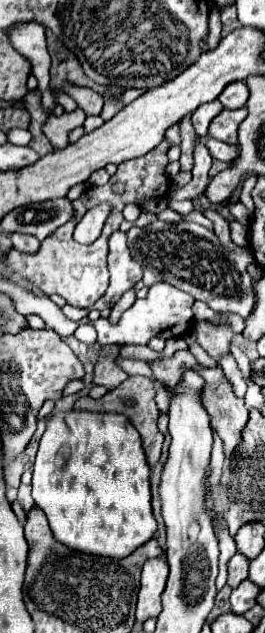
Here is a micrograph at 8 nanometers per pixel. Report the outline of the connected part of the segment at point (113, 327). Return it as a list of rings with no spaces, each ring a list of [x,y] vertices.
[[[154,283],[148,289],[148,295],[144,299],[136,299],[136,303],[128,311],[122,313],[118,323],[110,323],[108,319],[100,317],[92,325],[96,327],[98,341],[102,345],[146,345],[148,339],[162,333],[168,333],[172,337],[186,335],[186,331],[192,327],[192,321],[194,321],[192,303],[194,299],[188,293],[168,283]]]

